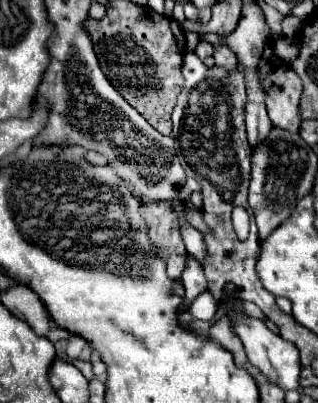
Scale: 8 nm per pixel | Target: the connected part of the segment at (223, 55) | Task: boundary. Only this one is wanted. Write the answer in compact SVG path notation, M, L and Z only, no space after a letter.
M215 43L215 51L213 51L213 59L215 65L225 69L225 71L235 71L237 67L237 57L233 55L233 51L229 51L229 47L225 43Z

